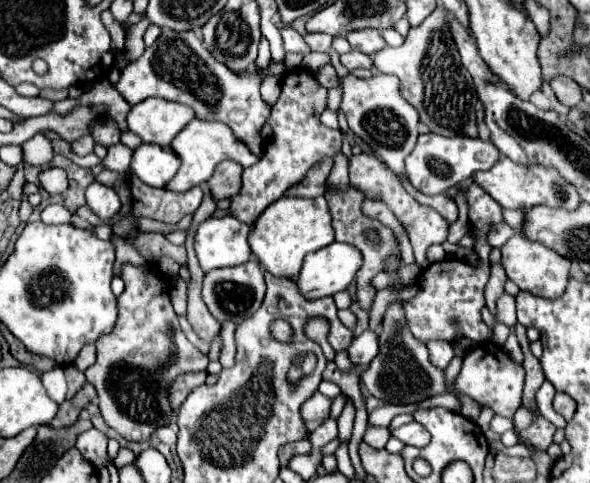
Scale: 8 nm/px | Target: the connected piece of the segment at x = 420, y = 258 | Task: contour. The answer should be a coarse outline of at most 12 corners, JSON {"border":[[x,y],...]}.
{"border":[[375,156],[351,158],[349,180],[379,198],[409,234],[415,260],[447,240],[449,224],[415,202]]}

